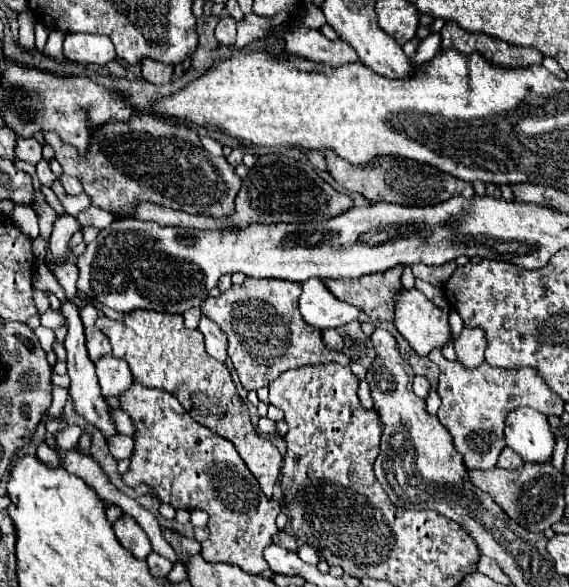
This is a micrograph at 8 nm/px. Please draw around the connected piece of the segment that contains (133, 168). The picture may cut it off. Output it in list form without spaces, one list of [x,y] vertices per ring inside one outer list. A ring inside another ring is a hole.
[[[135,111],[129,121],[111,119],[109,123],[103,123],[103,127],[95,127],[89,147],[83,155],[77,153],[73,145],[63,143],[53,131],[45,133],[45,141],[55,149],[55,159],[61,163],[63,171],[83,183],[83,189],[91,197],[91,203],[113,215],[127,217],[127,213],[131,213],[131,207],[143,201],[167,205],[195,215],[209,215],[215,219],[229,217],[235,211],[235,197],[241,189],[241,179],[237,177],[235,167],[229,165],[225,157],[211,157],[201,145],[199,135],[181,123],[159,119],[147,111]]]

